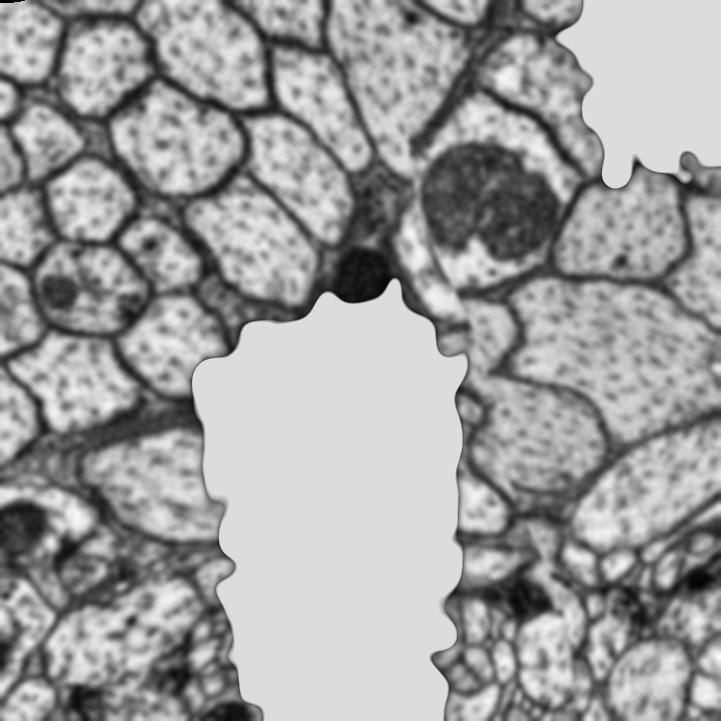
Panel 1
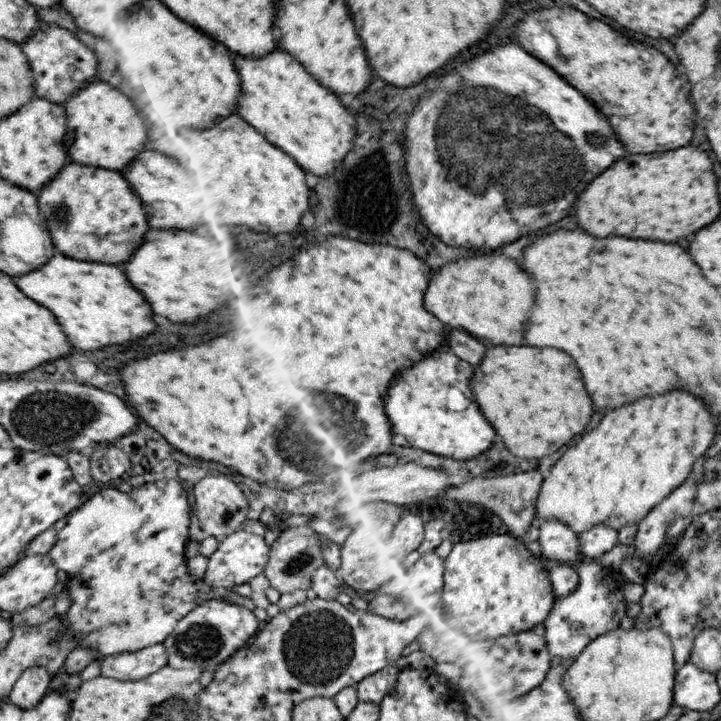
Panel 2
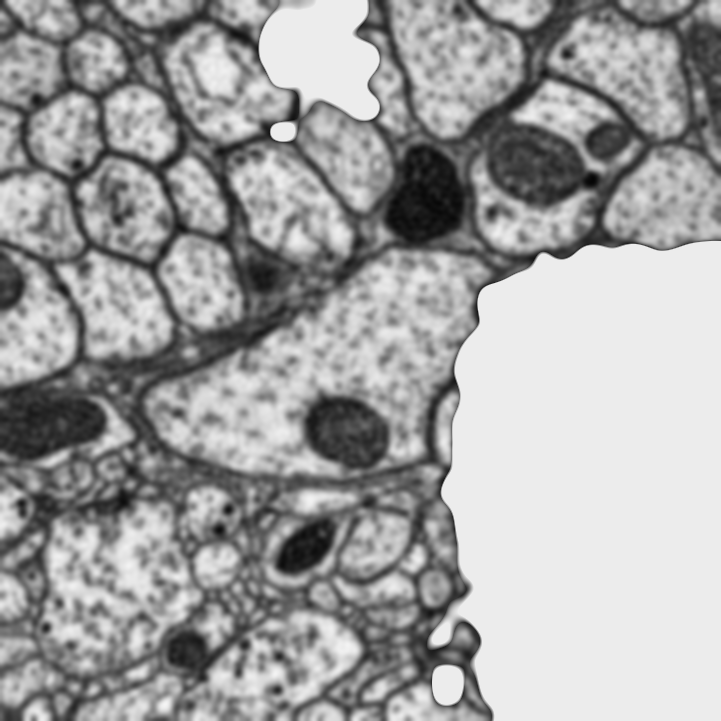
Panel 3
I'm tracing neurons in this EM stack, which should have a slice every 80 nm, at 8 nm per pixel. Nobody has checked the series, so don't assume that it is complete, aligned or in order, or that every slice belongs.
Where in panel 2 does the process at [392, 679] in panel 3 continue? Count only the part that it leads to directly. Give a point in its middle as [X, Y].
[374, 689]

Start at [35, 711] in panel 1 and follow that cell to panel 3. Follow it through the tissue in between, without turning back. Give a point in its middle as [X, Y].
[1, 597]

